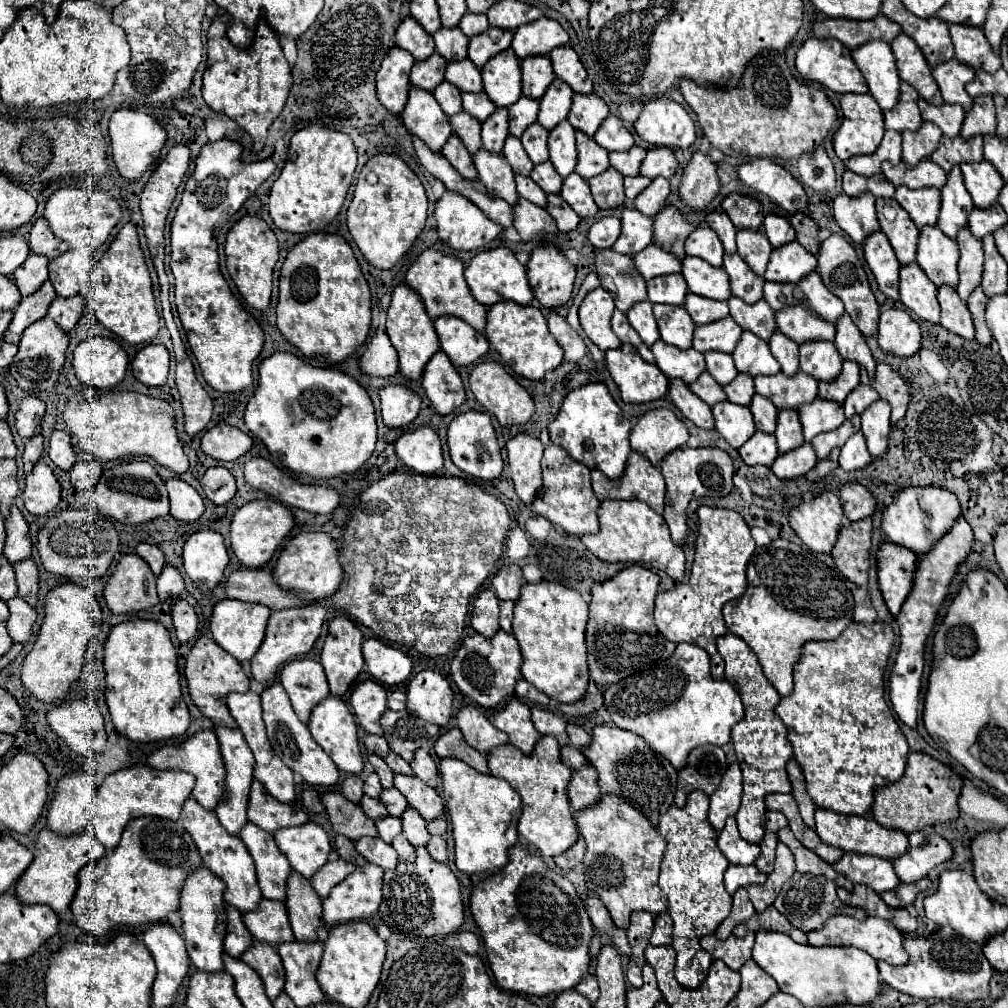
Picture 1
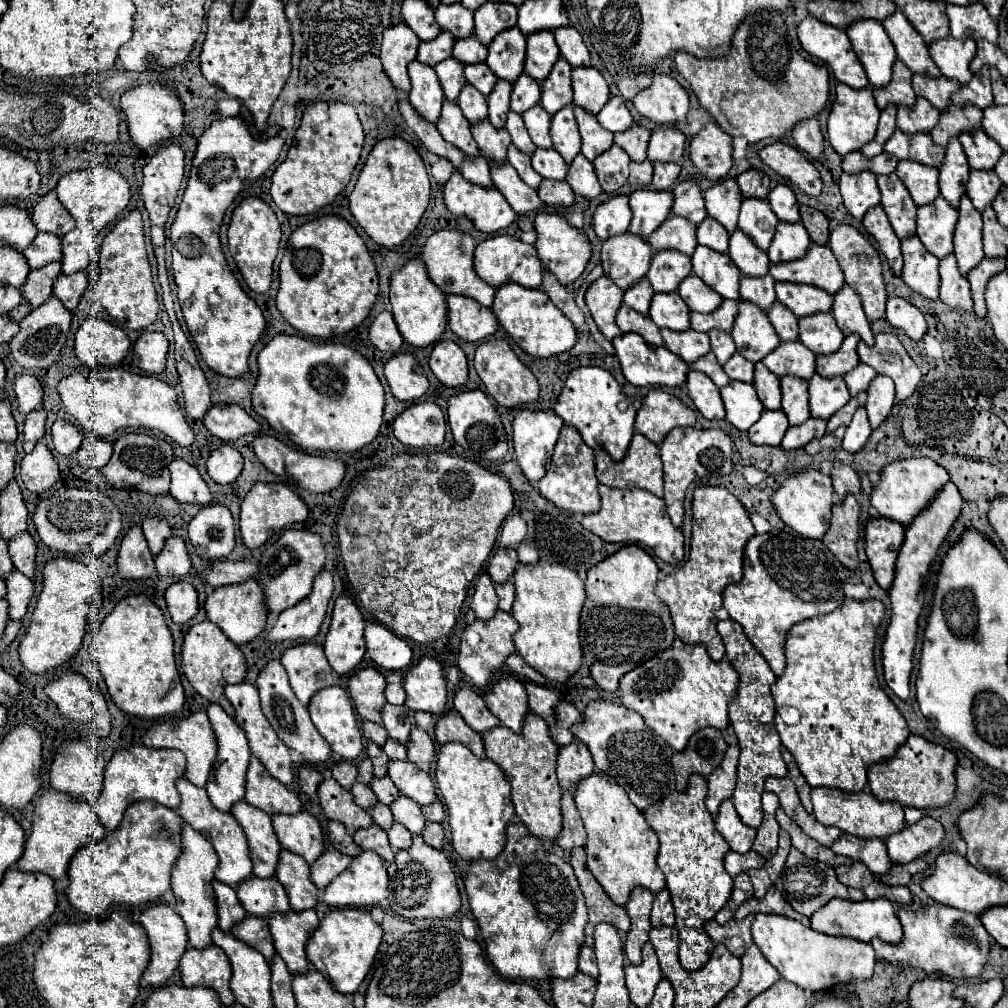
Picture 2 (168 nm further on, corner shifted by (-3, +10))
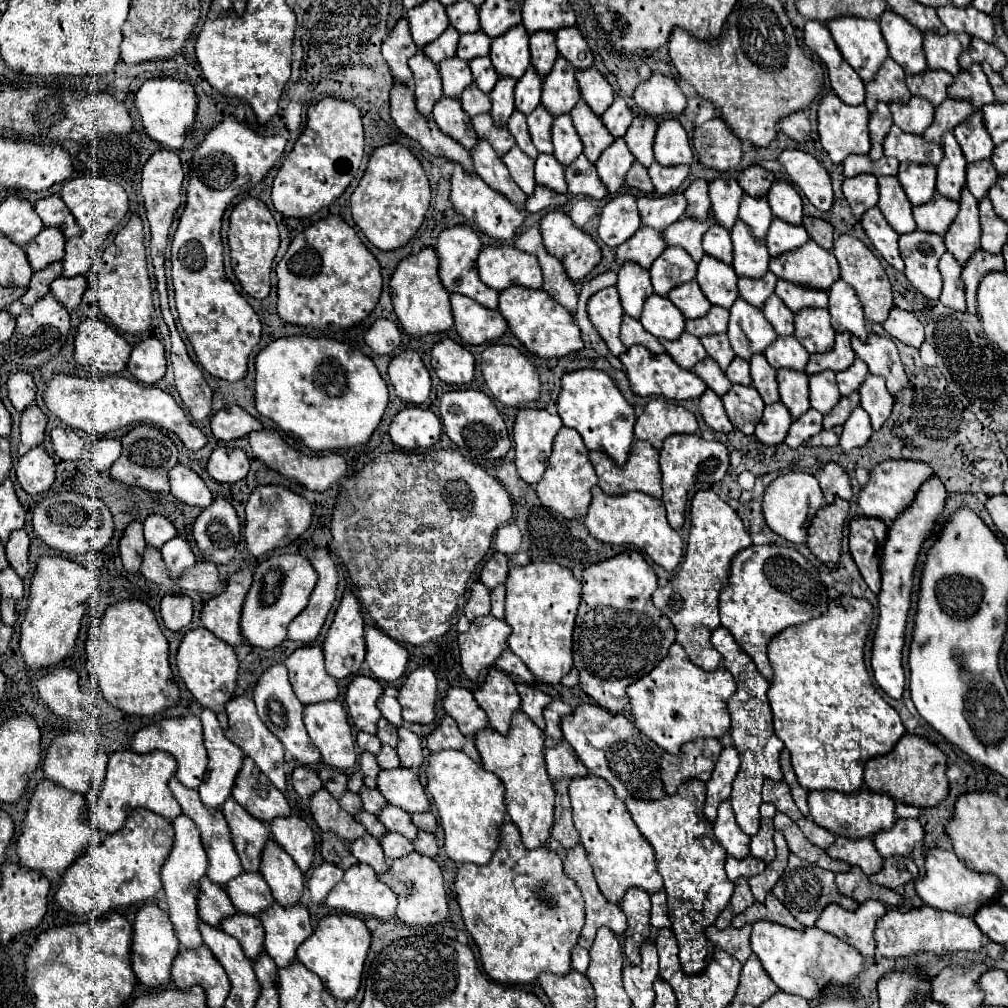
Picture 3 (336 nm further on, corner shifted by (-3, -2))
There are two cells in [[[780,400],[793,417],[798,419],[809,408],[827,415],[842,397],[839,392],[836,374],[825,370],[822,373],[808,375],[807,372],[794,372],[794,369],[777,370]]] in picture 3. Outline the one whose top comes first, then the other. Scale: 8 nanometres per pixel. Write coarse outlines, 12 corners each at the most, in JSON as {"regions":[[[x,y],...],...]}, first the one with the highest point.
{"regions":[[[777,370],[780,400],[798,419],[811,408],[808,373]],[[836,374],[808,375],[811,408],[827,415],[842,397]]]}

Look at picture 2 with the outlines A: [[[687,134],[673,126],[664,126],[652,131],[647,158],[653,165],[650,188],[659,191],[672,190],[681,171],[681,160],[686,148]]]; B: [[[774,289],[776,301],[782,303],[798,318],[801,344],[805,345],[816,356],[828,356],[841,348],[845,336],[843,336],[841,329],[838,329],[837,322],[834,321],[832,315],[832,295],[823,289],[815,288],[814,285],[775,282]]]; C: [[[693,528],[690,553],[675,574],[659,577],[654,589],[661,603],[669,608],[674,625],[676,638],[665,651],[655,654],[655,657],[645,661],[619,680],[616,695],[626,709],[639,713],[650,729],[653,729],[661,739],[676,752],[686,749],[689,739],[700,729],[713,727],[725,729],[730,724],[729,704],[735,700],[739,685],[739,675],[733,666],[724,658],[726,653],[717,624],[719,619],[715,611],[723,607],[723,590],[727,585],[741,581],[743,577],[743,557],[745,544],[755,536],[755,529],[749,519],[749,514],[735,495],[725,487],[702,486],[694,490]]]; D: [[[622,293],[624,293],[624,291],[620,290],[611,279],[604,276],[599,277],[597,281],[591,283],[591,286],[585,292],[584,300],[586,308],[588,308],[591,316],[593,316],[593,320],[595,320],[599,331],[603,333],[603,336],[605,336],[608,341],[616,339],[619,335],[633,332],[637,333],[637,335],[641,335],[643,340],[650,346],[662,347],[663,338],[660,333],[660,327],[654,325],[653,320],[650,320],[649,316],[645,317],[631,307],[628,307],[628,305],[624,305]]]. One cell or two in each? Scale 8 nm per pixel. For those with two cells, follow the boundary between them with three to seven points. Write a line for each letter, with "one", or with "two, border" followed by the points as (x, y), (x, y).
A: two, border (679, 163), (656, 160), (652, 164)
B: two, border (831, 312), (817, 312), (798, 319)
C: two, border (676, 638), (680, 638), (685, 643), (701, 644), (716, 661), (723, 658)
D: two, border (622, 302), (615, 316), (615, 322), (622, 333)

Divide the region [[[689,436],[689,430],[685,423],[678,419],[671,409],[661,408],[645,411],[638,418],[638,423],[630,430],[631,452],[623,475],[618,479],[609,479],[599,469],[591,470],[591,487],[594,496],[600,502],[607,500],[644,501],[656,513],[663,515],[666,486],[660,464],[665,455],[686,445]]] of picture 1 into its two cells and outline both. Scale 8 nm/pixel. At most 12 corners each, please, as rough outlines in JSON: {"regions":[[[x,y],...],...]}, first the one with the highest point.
{"regions":[[[671,409],[645,411],[631,450],[656,466],[686,445],[689,430]],[[631,450],[623,475],[591,470],[600,502],[640,500],[663,515],[661,466]]]}

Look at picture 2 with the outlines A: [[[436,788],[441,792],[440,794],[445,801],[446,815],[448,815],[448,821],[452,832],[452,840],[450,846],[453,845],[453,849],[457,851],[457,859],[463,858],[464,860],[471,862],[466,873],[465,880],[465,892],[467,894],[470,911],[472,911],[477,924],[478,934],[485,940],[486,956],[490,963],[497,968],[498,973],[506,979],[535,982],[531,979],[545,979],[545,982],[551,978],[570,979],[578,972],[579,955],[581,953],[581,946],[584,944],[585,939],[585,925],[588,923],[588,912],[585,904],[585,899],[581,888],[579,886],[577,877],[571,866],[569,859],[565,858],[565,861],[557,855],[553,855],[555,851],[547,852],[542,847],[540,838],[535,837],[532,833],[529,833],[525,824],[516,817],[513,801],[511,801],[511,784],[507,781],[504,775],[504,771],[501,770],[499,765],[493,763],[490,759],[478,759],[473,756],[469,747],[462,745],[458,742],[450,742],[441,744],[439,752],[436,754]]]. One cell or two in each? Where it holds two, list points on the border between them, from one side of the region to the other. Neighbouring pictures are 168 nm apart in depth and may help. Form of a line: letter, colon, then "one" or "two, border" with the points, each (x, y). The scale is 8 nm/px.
A: two, border (515, 815), (506, 826), (506, 840), (498, 854), (494, 858), (478, 858), (471, 862)

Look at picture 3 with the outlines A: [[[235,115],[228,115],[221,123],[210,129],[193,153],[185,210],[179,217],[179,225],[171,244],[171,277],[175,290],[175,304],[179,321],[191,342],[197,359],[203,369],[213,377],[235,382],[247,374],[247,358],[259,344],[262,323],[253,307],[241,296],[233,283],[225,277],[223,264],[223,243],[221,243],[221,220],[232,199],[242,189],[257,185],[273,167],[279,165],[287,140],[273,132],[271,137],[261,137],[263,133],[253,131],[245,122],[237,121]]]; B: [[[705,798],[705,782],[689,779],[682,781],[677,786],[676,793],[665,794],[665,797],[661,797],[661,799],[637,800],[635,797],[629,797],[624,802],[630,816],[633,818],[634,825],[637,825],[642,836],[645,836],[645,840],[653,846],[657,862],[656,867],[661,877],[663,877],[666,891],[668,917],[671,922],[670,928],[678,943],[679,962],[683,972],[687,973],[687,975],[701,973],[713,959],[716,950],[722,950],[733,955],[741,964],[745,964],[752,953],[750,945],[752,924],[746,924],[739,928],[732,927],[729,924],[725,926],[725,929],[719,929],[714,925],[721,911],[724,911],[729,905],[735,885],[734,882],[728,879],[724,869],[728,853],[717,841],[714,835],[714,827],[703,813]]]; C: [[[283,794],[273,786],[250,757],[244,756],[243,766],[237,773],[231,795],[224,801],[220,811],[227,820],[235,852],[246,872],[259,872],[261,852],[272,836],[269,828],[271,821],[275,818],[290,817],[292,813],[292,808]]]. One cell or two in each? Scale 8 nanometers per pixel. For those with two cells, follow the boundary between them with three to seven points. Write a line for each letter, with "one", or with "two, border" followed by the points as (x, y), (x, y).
A: one
B: two, border (713, 924), (703, 934), (716, 949)
C: two, border (230, 797), (253, 816), (268, 825)

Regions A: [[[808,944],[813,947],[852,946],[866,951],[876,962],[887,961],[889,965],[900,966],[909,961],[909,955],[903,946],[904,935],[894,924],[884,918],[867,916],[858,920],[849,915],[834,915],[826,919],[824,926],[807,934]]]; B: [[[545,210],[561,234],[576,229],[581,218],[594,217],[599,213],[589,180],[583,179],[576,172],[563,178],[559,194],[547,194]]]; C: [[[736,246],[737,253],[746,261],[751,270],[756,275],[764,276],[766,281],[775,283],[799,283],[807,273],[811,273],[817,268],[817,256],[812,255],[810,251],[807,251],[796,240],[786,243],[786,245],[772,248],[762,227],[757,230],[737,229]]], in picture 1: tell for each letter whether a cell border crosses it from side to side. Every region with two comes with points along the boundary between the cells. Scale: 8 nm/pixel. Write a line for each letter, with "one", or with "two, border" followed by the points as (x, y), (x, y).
A: one
B: two, border (558, 194), (569, 206), (580, 218)
C: two, border (773, 248), (769, 254), (763, 275)

